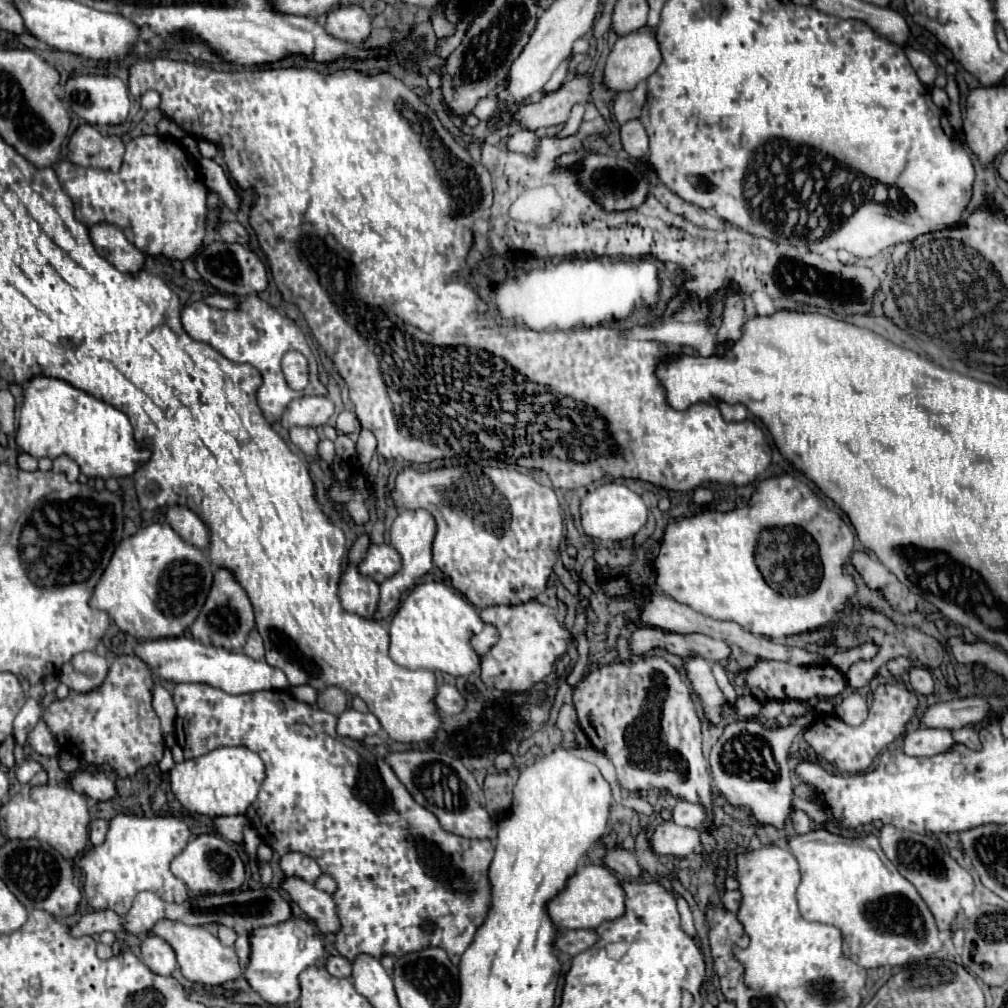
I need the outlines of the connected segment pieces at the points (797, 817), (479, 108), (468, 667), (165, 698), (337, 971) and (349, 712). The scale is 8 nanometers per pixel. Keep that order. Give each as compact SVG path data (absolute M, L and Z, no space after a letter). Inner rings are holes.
M794 809L792 811L792 825L794 825L794 831L798 833L798 835L804 835L804 833L808 833L810 829L814 829L814 823L812 823L812 819L804 813L804 811L800 811L800 809Z
M480 99L478 103L476 103L476 107L472 109L472 115L476 115L480 121L484 121L484 119L488 119L492 113L494 113L494 109L496 109L496 99Z
M424 581L414 585L390 621L388 655L406 669L430 669L468 677L480 667L480 657L472 649L470 637L480 633L482 627L478 611L454 587L443 581Z
M156 685L152 705L154 705L156 715L158 715L158 717L160 717L160 721L162 721L162 731L164 731L164 735L166 735L166 733L170 733L170 731L174 729L176 707L174 707L172 695L170 695L162 685Z
M340 955L338 957L328 957L326 969L334 977L350 977L352 975L352 963L346 957L340 957Z
M346 709L338 717L336 731L340 733L340 737L362 741L366 735L378 735L382 731L382 725L372 713L360 713L354 709Z

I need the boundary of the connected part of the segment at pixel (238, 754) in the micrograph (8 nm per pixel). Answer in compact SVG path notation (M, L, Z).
M220 747L198 759L176 763L170 771L172 793L180 805L192 813L208 817L246 813L246 809L256 801L264 777L266 771L262 759L248 747Z

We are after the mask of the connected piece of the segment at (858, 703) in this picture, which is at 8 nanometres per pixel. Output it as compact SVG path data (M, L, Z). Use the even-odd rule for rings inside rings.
M852 693L842 699L834 707L834 715L840 717L848 725L858 725L860 723L860 711L868 711L868 701L860 693Z

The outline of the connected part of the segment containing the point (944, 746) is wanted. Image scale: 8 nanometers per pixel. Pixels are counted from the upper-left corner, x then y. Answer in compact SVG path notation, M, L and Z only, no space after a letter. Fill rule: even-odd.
M920 727L904 735L902 751L910 757L930 757L942 751L948 751L954 745L954 739L948 729L928 729Z

